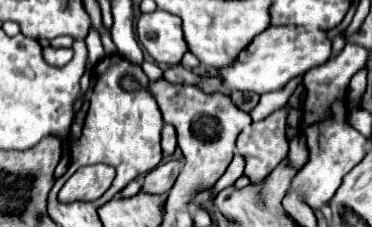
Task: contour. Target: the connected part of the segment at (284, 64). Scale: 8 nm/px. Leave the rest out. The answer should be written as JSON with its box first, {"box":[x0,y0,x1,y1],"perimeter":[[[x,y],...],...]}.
{"box":[221,27,333,93],"perimeter":[[[269,27],[263,33],[259,33],[251,45],[239,55],[239,59],[231,65],[221,69],[221,77],[225,83],[229,83],[231,89],[239,91],[255,91],[255,93],[267,93],[283,89],[291,79],[297,75],[303,75],[311,67],[319,67],[331,59],[333,41],[327,37],[327,31],[309,27]]]}

